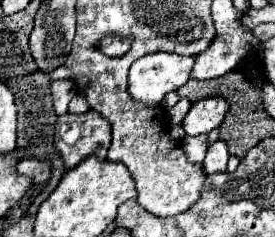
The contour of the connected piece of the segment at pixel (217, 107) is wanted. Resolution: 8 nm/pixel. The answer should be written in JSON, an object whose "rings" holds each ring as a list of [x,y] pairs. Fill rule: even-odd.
{"rings":[[[220,96],[204,98],[196,104],[192,104],[188,116],[182,122],[182,128],[188,136],[198,136],[212,132],[214,128],[220,126],[224,116],[228,114],[228,102]]]}

